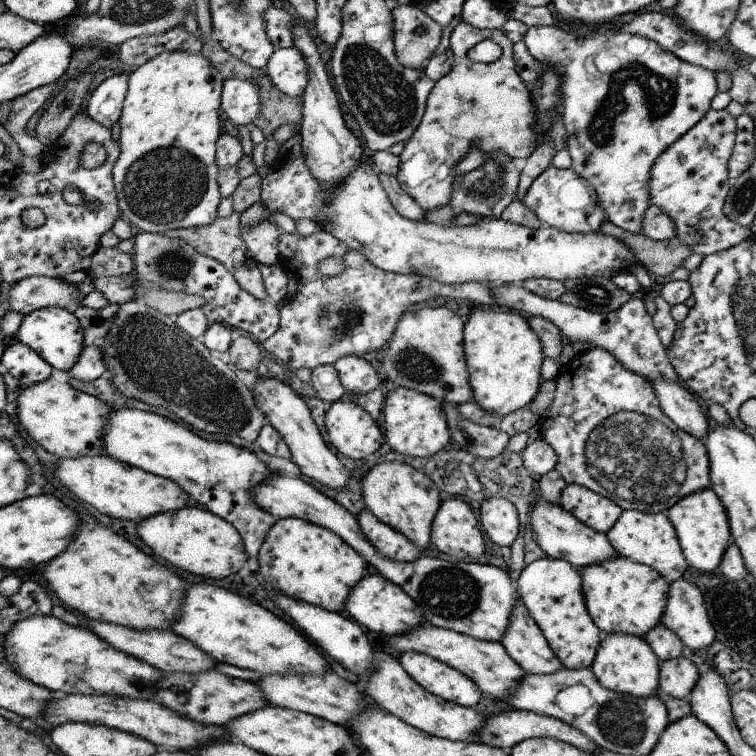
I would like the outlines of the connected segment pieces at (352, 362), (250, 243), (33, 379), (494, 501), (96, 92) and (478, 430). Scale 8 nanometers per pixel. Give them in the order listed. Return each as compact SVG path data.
M346 355L339 358L333 367L337 370L346 394L364 394L378 387L380 380L369 362L369 357Z
M303 154L293 161L286 158L272 167L270 174L262 179L260 202L269 210L267 218L253 227L241 227L242 240L258 263L270 266L278 262L279 234L282 230L272 224L268 217L277 211L284 211L295 222L300 218L315 221L319 228L328 231L348 248L362 253L374 266L386 272L422 275L445 285L464 284L470 281L484 284L520 284L528 279L554 279L564 282L582 277L602 277L612 280L615 273L620 271L631 273L629 267L636 260L633 250L626 243L600 230L591 233L569 233L544 224L535 229L506 222L502 218L484 218L476 224L467 226L443 226L426 220L409 219L393 207L378 175L370 161L358 164L357 169L339 187L322 191L317 179L310 172Z
M12 340L2 354L2 367L25 387L45 381L52 374L52 365L23 342Z
M496 496L484 499L479 508L478 519L483 532L497 549L510 547L519 535L519 512L507 498Z
M121 71L103 75L84 102L88 116L101 125L112 127L121 117L128 81L129 74Z
M442 402L442 408L447 416L452 440L474 457L491 459L507 447L509 436L506 432L465 419L457 411L456 405L451 403Z

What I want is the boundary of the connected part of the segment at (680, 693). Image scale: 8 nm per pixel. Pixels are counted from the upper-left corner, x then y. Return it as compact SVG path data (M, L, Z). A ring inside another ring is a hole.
M683 655L660 662L659 692L688 700L699 681L700 668Z

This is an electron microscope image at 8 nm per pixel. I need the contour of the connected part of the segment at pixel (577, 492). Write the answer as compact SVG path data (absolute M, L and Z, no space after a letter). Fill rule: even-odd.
M576 483L567 484L560 504L580 522L601 533L607 533L623 511L612 499Z

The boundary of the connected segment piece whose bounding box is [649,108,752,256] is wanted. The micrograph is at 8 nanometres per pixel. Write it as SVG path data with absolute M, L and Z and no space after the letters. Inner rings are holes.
M710 109L700 122L669 146L650 171L649 199L675 222L677 236L698 253L708 256L740 244L752 236L751 229L730 220L723 211L731 186L727 164L737 133L735 118L726 110Z

